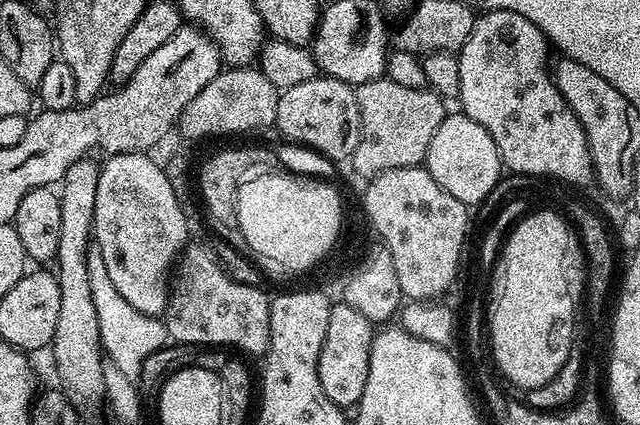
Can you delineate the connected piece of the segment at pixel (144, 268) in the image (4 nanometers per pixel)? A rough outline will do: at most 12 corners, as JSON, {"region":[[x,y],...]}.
{"region":[[148,152],[100,168],[94,242],[143,314],[167,311],[189,241]]}

